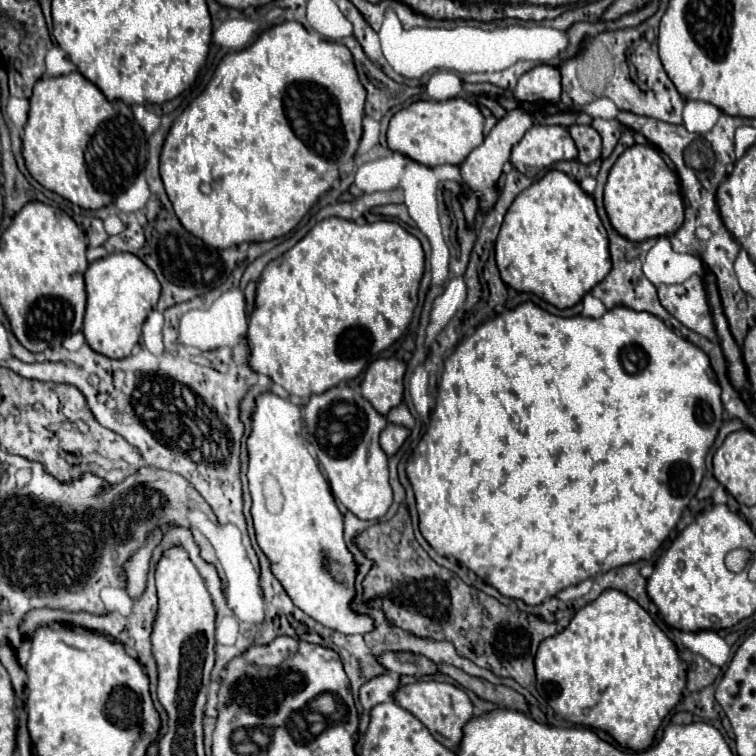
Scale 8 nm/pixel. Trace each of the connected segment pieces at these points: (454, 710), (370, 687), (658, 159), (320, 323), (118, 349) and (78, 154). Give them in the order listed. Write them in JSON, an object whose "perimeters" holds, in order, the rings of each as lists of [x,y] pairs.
{"perimeters":[[[[422,680],[422,682],[414,682],[414,684],[400,688],[396,694],[396,700],[404,710],[414,714],[440,744],[444,744],[452,752],[460,750],[460,742],[464,736],[464,724],[472,720],[474,716],[474,706],[464,690],[452,684],[446,684],[446,682]]],[[[392,674],[378,676],[376,680],[370,680],[368,684],[364,684],[360,688],[360,704],[364,708],[364,712],[360,716],[360,728],[358,728],[360,736],[364,736],[364,732],[368,730],[372,708],[376,704],[388,702],[390,700],[390,692],[394,692],[396,688],[398,688],[398,676],[392,676]]],[[[634,144],[614,162],[604,188],[604,206],[614,230],[632,242],[670,236],[684,224],[684,200],[676,174],[652,144]]],[[[326,218],[326,220],[318,222],[294,248],[290,248],[288,252],[284,252],[276,260],[272,260],[264,268],[264,272],[258,280],[254,310],[250,312],[250,318],[248,318],[248,344],[250,344],[248,366],[256,374],[266,374],[274,384],[282,386],[290,396],[298,396],[302,400],[308,400],[310,394],[322,394],[344,380],[356,378],[364,370],[364,366],[372,358],[376,358],[384,348],[388,348],[394,340],[398,340],[402,336],[402,332],[406,330],[406,326],[410,324],[412,312],[418,302],[418,286],[420,286],[422,274],[424,274],[424,252],[422,252],[420,240],[414,238],[412,234],[408,234],[400,224],[388,222],[388,220],[378,220],[374,224],[358,226],[356,222],[350,222],[344,218]]],[[[114,252],[92,262],[84,274],[84,280],[87,302],[82,332],[86,336],[86,344],[106,358],[128,356],[140,340],[146,316],[158,302],[160,282],[140,258],[128,252]]],[[[72,72],[72,74],[64,74],[64,76],[56,76],[56,78],[50,78],[50,76],[44,76],[40,78],[36,84],[34,84],[34,94],[30,96],[30,112],[28,112],[28,122],[24,126],[24,136],[22,136],[22,156],[24,156],[24,162],[26,162],[26,168],[28,172],[32,174],[32,178],[42,184],[44,188],[60,194],[62,198],[70,200],[72,204],[84,208],[84,210],[98,210],[98,208],[104,208],[104,206],[110,206],[124,190],[128,190],[134,180],[140,176],[140,172],[144,170],[146,166],[146,138],[144,138],[144,132],[142,128],[138,126],[138,122],[134,120],[134,114],[132,114],[132,108],[124,102],[116,102],[116,110],[112,106],[110,100],[106,100],[106,96],[100,92],[100,88],[96,84],[92,84],[88,78],[84,78],[80,72]]]]}

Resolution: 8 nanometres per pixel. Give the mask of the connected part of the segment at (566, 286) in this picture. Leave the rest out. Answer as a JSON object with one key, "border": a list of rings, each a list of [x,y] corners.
{"border":[[[550,170],[530,188],[526,188],[506,212],[502,230],[496,240],[496,264],[502,280],[524,292],[534,292],[544,302],[554,304],[556,308],[570,308],[582,300],[600,280],[604,280],[612,268],[610,250],[608,250],[608,234],[598,218],[596,204],[592,196],[588,196],[578,182],[568,178],[568,174]]]}

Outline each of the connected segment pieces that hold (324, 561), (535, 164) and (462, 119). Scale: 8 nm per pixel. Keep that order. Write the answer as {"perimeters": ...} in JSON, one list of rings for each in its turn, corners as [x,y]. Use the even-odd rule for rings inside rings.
{"perimeters":[[[[272,392],[262,394],[254,412],[254,430],[248,438],[248,456],[256,540],[270,558],[272,572],[284,584],[292,602],[326,628],[346,634],[372,630],[368,616],[356,616],[348,610],[354,596],[356,564],[342,538],[342,512],[330,494],[328,480],[304,444],[300,408]],[[268,474],[278,478],[284,496],[282,510],[278,512],[266,508],[262,486]]],[[[532,126],[512,148],[510,162],[526,176],[536,176],[560,160],[574,160],[576,146],[564,126]]],[[[452,98],[444,102],[414,102],[400,112],[394,114],[388,126],[388,148],[392,152],[400,152],[410,160],[424,164],[428,168],[454,164],[460,166],[468,152],[482,144],[484,134],[484,116],[478,106],[466,102],[464,98]]]]}

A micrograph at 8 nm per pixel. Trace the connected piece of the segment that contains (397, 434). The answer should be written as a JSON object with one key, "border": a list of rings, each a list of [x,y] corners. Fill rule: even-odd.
{"border":[[[388,422],[388,426],[386,426],[386,428],[382,430],[382,434],[380,434],[380,446],[382,446],[382,450],[384,450],[388,456],[392,456],[392,454],[402,446],[402,442],[406,440],[408,434],[410,434],[408,428],[404,428],[404,426],[400,426],[400,424]]]}

